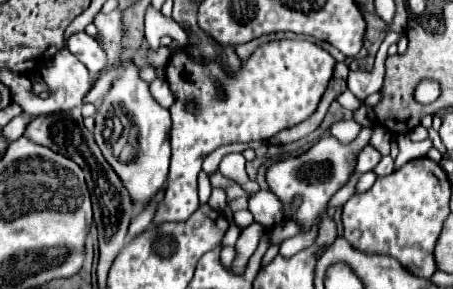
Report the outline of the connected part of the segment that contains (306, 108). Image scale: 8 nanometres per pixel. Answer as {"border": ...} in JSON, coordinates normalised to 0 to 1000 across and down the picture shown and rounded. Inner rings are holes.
{"border":[[[616,135],[616,142],[581,149],[572,170],[558,176],[558,190],[545,211],[536,211],[536,225],[519,253],[501,253],[479,211],[453,211],[448,197],[430,204],[417,163],[386,170],[364,225],[364,273],[373,287],[373,308],[386,329],[386,356],[373,370],[377,419],[382,419],[377,460],[373,460],[377,578],[373,578],[364,682],[342,723],[338,772],[355,779],[369,765],[408,765],[430,737],[430,723],[439,723],[435,619],[444,592],[444,564],[466,522],[506,495],[554,495],[572,481],[598,481],[616,453],[673,419],[695,384],[700,349],[722,308],[722,287],[735,260],[735,232],[740,232],[740,204],[717,170],[709,170],[687,142],[664,142],[664,135]],[[417,343],[439,356],[444,370],[439,398],[417,398],[404,377],[408,349]]]}

